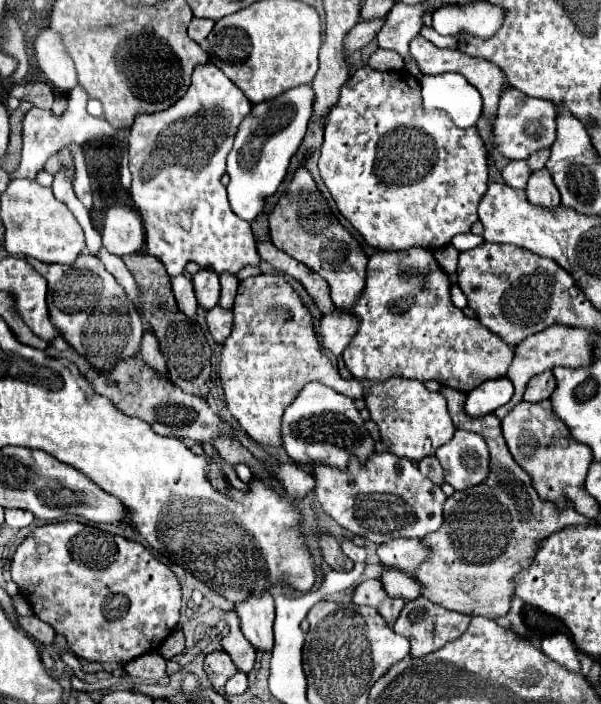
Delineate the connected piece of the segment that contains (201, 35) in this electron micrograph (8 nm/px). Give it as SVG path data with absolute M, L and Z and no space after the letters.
M192 18L190 28L188 28L188 36L190 36L194 42L202 44L202 42L206 40L206 36L210 34L212 26L214 26L214 20L200 20L200 18Z

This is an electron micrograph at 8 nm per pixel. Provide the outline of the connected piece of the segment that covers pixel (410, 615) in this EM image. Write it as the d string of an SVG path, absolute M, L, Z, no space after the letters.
M418 598L418 600L406 602L406 606L402 608L402 612L394 624L394 632L408 638L410 646L412 646L410 654L414 658L420 658L420 656L436 652L438 648L444 648L448 642L456 640L460 634L464 634L468 624L470 624L470 616L446 610L440 604L430 602L428 598Z

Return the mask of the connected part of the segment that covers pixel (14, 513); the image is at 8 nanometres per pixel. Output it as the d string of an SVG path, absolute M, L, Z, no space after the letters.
M6 510L6 524L10 528L14 528L14 530L26 528L32 520L34 520L34 516L28 514L28 512L22 512L22 510Z

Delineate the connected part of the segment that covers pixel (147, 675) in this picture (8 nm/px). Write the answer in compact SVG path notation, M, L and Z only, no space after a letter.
M148 652L148 654L142 654L142 656L126 662L124 670L130 676L152 680L158 686L168 686L170 684L170 678L166 674L166 660L158 652Z

